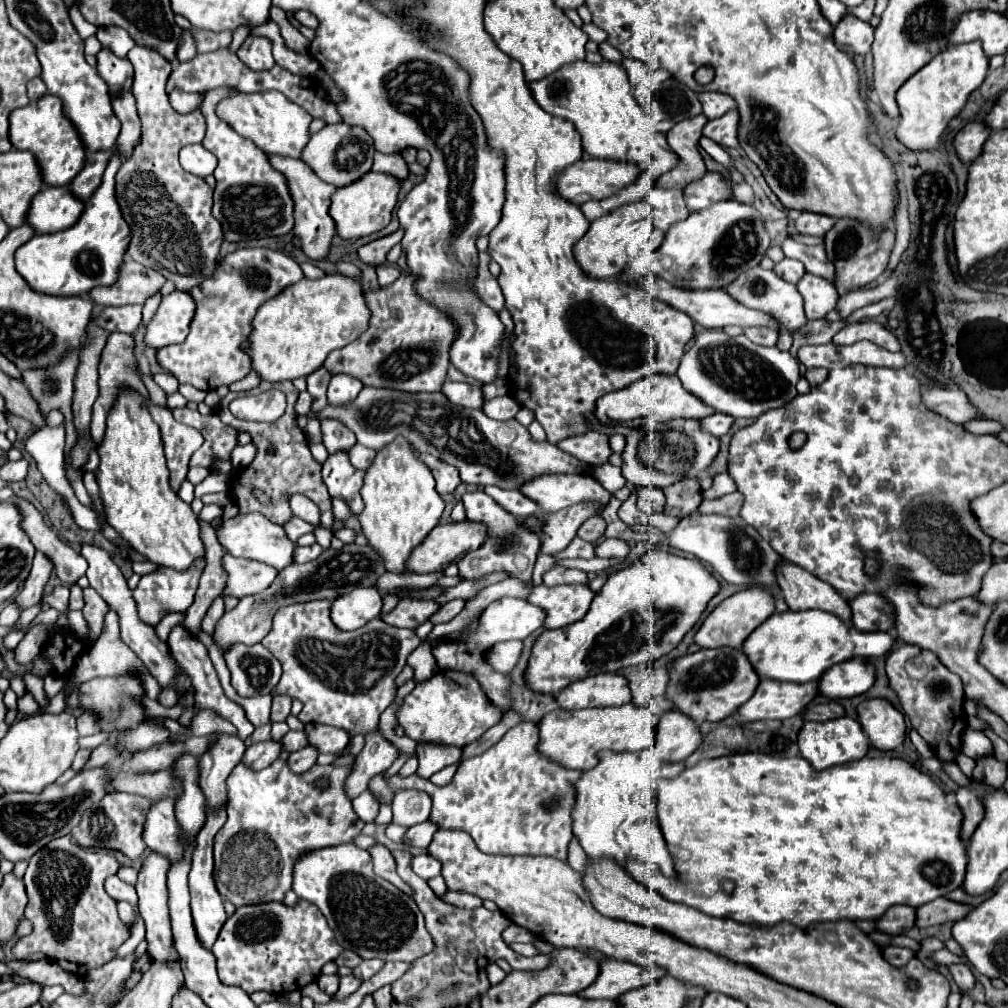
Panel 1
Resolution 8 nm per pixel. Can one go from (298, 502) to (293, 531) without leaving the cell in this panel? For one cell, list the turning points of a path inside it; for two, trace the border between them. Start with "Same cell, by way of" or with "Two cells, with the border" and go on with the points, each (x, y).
Two cells, with the border (294, 515), (301, 518), (301, 520), (306, 520), (307, 522), (309, 522), (309, 524), (313, 524), (313, 526), (316, 527)

